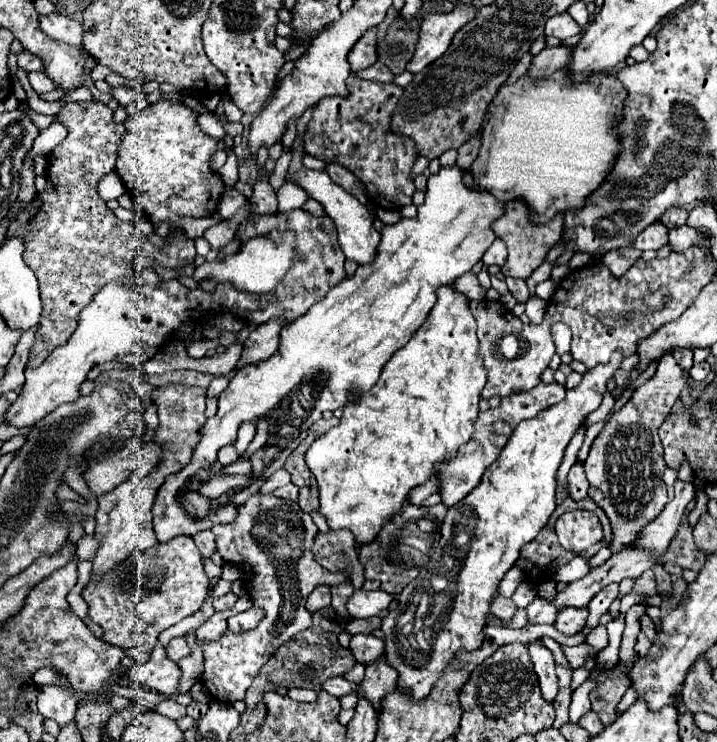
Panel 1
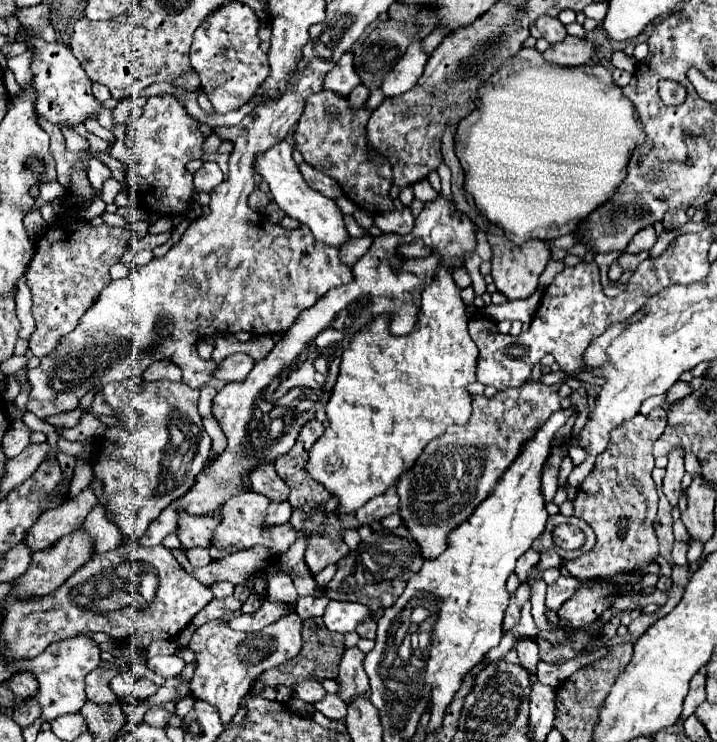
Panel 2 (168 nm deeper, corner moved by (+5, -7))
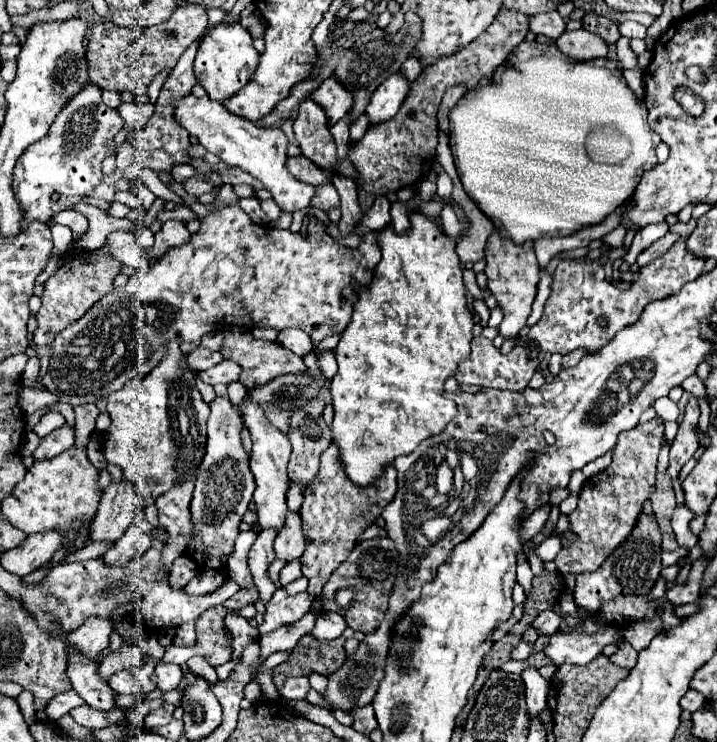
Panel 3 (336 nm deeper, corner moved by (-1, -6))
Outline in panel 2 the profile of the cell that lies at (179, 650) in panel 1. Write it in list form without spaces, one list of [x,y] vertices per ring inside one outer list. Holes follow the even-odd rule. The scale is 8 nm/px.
[[[168,655],[168,657],[148,657],[146,665],[156,675],[160,675],[164,679],[172,679],[172,677],[180,675],[180,671],[184,669],[186,663],[182,659],[178,659],[176,655]]]

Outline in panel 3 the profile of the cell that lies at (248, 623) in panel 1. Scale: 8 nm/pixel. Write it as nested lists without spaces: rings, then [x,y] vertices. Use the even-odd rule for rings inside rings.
[[[282,588],[276,590],[274,596],[270,598],[270,602],[266,604],[262,624],[258,624],[260,636],[276,630],[282,624],[298,622],[310,610],[310,606],[312,606],[312,596],[306,592],[302,592],[298,596],[288,596]]]

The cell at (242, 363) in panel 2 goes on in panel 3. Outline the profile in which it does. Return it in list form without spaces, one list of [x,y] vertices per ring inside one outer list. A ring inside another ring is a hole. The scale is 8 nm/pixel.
[[[222,360],[218,366],[200,372],[200,378],[202,378],[206,384],[212,384],[212,386],[214,386],[214,384],[230,384],[230,382],[238,382],[240,372],[242,372],[242,368],[240,368],[236,362]]]

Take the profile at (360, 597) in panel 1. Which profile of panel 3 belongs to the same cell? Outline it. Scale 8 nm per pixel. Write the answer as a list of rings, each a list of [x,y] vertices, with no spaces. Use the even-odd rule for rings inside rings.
[[[324,612],[318,616],[316,626],[312,628],[312,634],[316,640],[334,640],[338,636],[342,636],[342,632],[346,630],[346,620],[342,618],[342,614],[338,612]]]

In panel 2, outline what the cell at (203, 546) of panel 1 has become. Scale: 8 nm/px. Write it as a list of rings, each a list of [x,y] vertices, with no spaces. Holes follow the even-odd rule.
[[[176,509],[176,513],[178,513],[176,535],[182,543],[182,549],[210,547],[214,529],[222,519],[220,511],[216,511],[214,515],[190,515],[184,509]]]

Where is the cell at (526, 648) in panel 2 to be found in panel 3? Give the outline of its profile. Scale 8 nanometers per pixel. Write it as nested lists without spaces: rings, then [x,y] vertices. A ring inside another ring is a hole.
[[[528,666],[522,672],[522,680],[526,684],[528,714],[530,714],[530,718],[534,718],[536,714],[540,714],[546,708],[546,694],[548,694],[550,684],[542,678],[542,674],[538,672],[536,666]]]

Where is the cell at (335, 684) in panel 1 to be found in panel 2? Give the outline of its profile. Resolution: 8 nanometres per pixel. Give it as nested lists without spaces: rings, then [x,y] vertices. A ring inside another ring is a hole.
[[[308,679],[308,681],[296,683],[296,685],[292,687],[292,695],[294,695],[296,699],[306,701],[306,703],[316,703],[316,701],[320,701],[320,699],[326,695],[326,691],[324,691],[324,687],[322,687],[318,681]]]

